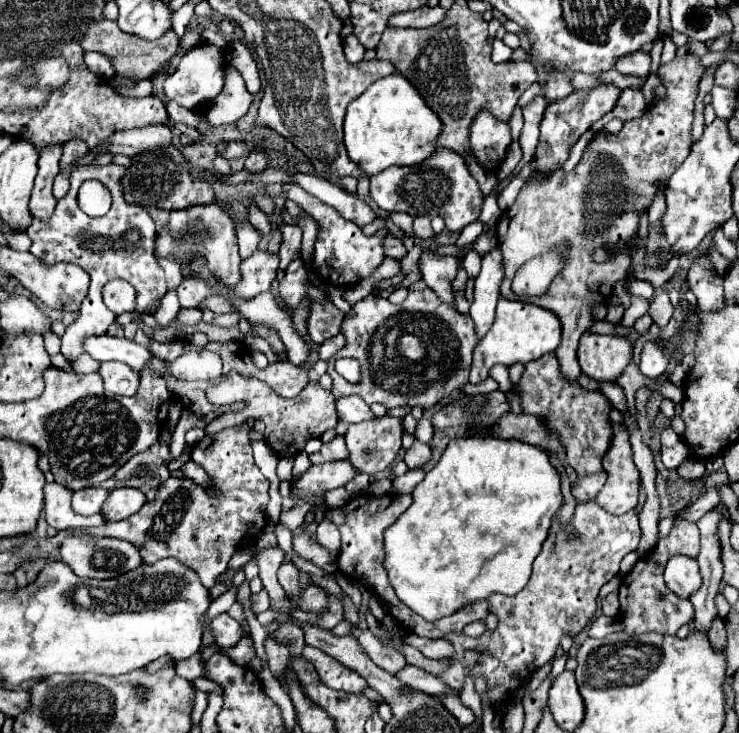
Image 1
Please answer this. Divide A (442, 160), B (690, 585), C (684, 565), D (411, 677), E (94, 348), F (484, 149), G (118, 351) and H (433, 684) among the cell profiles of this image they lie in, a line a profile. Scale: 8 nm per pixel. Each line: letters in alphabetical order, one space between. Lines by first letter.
A
B C
D H
E G
F

